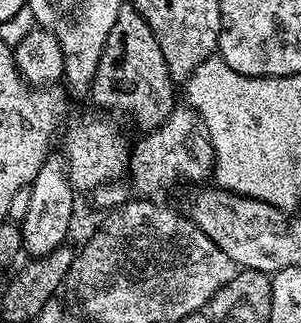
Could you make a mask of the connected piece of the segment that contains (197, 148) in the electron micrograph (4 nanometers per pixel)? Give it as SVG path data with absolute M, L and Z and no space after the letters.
M186 104L176 105L170 116L156 130L144 133L142 137L139 147L136 150L134 147L130 151L129 177L126 181L104 182L93 192L93 198L102 209L101 211L108 212L125 204L132 195L155 196L158 190L165 189L167 186L167 162L175 170L195 170L198 166L210 167L215 161L215 153L207 138L207 130L200 122L198 114Z

